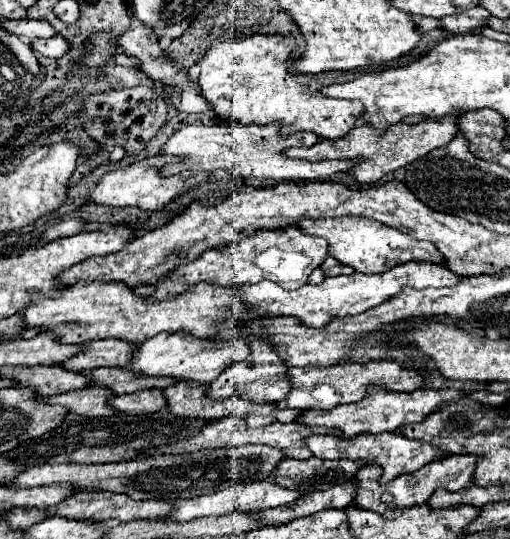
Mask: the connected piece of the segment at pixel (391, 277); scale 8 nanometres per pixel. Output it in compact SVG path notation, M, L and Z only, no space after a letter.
M406 262L402 266L396 266L394 270L386 270L386 274L362 274L354 272L350 276L336 276L336 278L324 278L322 284L304 284L298 290L284 290L276 282L258 282L254 286L242 286L244 290L244 302L268 316L296 316L306 326L322 328L330 318L334 316L350 316L360 314L372 306L382 304L390 294L396 294L402 286L414 286L414 288L442 288L458 282L458 274L448 270L446 266L434 266L432 262Z

